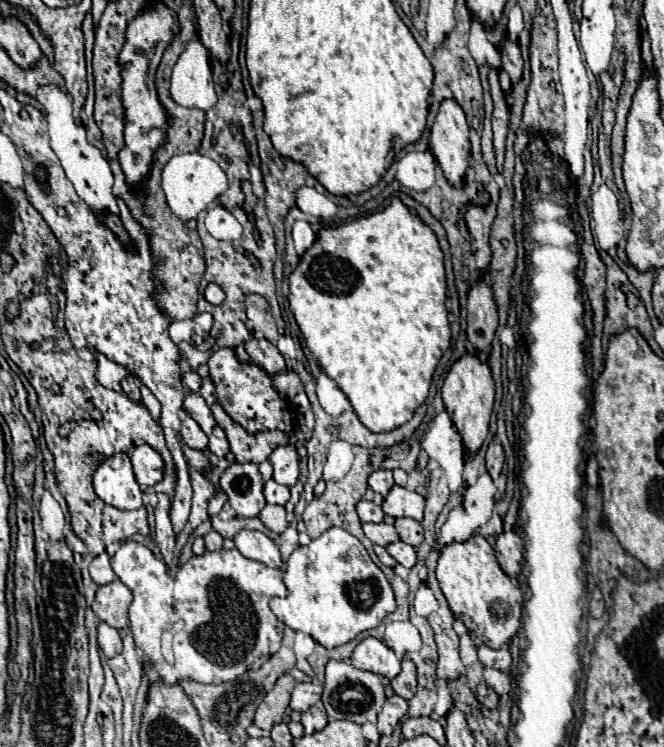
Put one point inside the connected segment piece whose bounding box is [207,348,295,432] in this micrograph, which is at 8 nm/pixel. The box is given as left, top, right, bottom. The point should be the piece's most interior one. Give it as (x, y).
(245, 392)

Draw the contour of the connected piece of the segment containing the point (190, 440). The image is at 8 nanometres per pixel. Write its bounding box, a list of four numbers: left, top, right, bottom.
[179,416,207,450]

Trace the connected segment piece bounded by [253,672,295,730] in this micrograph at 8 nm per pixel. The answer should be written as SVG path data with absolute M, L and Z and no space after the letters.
M283 674L277 678L275 686L271 692L267 692L267 696L263 698L263 702L259 704L253 724L263 728L263 730L271 730L271 726L275 722L281 722L285 708L289 706L289 698L291 698L291 690L295 686L295 678L291 674Z

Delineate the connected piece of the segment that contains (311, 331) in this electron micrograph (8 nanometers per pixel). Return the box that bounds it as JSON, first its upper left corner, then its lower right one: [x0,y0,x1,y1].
[289,198,451,432]

